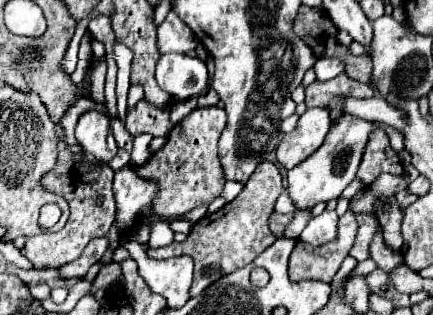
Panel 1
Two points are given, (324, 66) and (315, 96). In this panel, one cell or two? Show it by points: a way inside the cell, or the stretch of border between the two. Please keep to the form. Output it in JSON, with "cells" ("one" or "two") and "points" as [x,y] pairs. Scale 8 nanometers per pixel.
{"cells":"two","points":[[317,80],[327,81],[330,79],[335,79],[336,77],[341,76],[341,74],[345,72]]}

